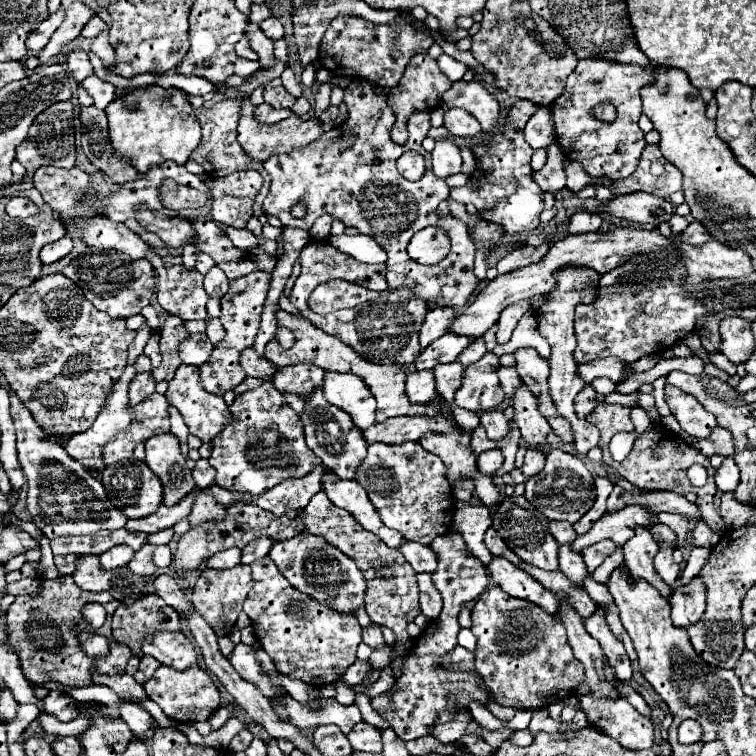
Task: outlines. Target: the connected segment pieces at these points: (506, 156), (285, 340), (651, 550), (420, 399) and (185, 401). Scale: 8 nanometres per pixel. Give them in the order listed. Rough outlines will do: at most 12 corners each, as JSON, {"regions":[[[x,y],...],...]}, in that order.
{"regions":[[[516,101],[502,131],[470,139],[476,171],[452,199],[506,233],[534,231],[544,193]],[[276,327],[276,341],[290,349],[296,341],[288,327]],[[648,531],[624,543],[634,579],[654,585],[664,599],[672,587],[654,571],[656,541]],[[432,371],[408,375],[406,391],[412,403],[438,397]],[[180,365],[166,399],[190,433],[210,443],[230,409],[200,387],[196,367]]]}

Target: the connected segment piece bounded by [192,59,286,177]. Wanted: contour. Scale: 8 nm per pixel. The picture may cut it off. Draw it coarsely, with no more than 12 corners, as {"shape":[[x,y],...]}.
{"shape":[[260,67],[214,107],[196,109],[202,141],[192,151],[208,175],[256,169],[236,141],[240,99],[280,77]]}

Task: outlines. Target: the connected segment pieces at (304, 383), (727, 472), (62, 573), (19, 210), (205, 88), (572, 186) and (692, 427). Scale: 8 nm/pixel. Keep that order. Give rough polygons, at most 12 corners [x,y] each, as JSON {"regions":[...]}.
{"regions":[[[310,363],[282,367],[280,393],[308,399],[322,387],[324,369]],[[726,457],[714,475],[718,489],[734,491],[740,481],[738,467]],[[78,555],[54,557],[58,579],[74,575]],[[12,197],[6,205],[10,217],[36,215],[38,207],[28,199]],[[158,75],[152,85],[208,95],[216,85],[196,75]],[[566,161],[566,189],[574,195],[600,184],[611,187],[610,179],[592,179],[580,163]],[[666,385],[664,399],[680,427],[702,439],[716,417],[690,393]]]}

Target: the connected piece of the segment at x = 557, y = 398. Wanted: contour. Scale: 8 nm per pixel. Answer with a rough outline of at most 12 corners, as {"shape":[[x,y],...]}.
{"shape":[[560,267],[536,309],[552,347],[550,395],[586,455],[600,433],[574,413],[586,385],[574,361],[574,309],[592,303],[600,273]]}

